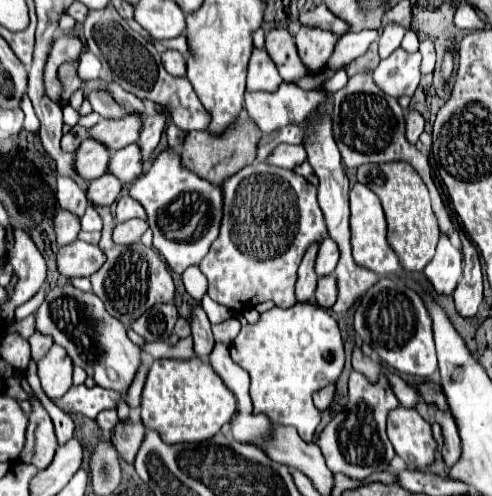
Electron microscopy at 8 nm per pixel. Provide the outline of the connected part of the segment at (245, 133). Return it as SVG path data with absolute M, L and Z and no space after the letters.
M238 118L222 136L212 136L206 130L188 132L184 138L184 144L182 144L180 158L182 158L182 164L190 172L198 174L202 180L208 180L208 182L214 182L216 186L220 186L226 178L230 178L232 174L236 174L238 170L242 170L244 166L254 162L256 142L260 140L260 136L262 136L262 132L250 118L246 118L246 120Z

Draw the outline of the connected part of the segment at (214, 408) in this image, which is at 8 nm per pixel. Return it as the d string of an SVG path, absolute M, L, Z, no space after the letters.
M200 358L154 360L142 390L142 424L160 432L166 444L202 442L220 432L236 410L236 398L226 390L214 368Z

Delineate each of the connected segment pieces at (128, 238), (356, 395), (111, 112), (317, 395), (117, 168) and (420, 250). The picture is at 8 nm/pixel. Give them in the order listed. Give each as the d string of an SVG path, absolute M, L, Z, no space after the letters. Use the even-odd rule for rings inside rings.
M128 220L124 224L116 224L112 230L112 240L116 244L134 244L140 240L140 236L146 232L148 224L144 220Z
M352 370L348 380L348 402L318 434L318 446L326 458L326 466L336 474L344 474L354 480L366 480L374 472L388 470L390 460L396 456L386 436L386 416L398 408L400 402L390 390L386 380L370 384L360 372Z
M92 90L86 96L92 104L92 110L98 112L102 118L124 118L126 110L112 98L108 90Z
M334 384L324 386L322 390L316 390L314 392L314 406L318 410L326 410L330 406L330 402L332 402L332 396L334 396Z
M130 144L110 156L110 166L106 170L108 174L116 176L120 182L130 184L142 174L142 158L140 148L136 144Z
M408 162L364 164L358 168L358 182L366 184L380 198L388 222L388 244L398 256L402 268L408 272L422 272L434 256L440 230L430 206L428 188L418 172Z

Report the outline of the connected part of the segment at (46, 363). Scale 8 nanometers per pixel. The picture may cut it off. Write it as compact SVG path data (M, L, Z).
M52 346L50 352L38 362L38 376L42 390L48 398L62 398L72 386L72 360L62 346Z

